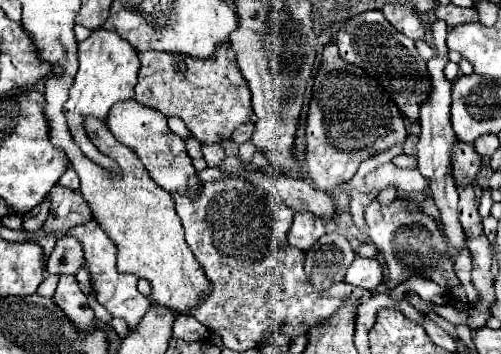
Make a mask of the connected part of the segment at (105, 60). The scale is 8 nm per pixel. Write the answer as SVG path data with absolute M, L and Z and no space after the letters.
M100 28L100 30L94 30L88 40L78 44L78 60L80 60L80 68L78 68L78 74L70 88L70 96L64 104L68 130L74 136L74 142L80 146L80 150L92 162L96 162L98 166L102 164L102 168L106 168L106 170L110 168L112 172L118 172L118 164L114 164L114 160L110 160L108 156L100 154L100 150L88 140L86 128L84 128L84 118L94 116L94 118L106 122L108 112L116 102L134 98L134 86L136 86L136 76L138 76L138 68L140 68L136 50L130 48L130 44L126 44L126 40L122 40L116 32L106 32L104 28Z

